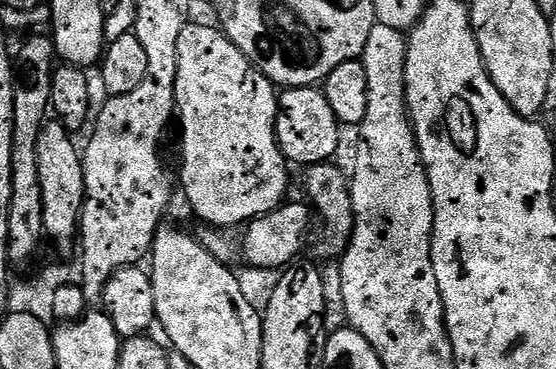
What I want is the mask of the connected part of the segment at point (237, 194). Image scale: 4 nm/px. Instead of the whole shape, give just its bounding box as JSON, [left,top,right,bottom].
[175,22,291,230]

